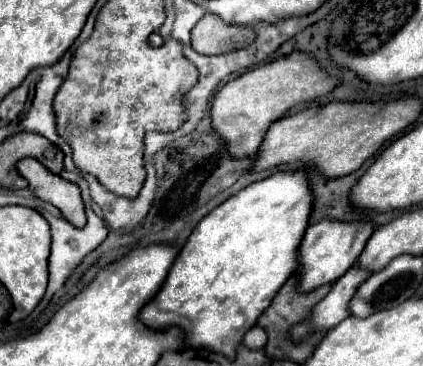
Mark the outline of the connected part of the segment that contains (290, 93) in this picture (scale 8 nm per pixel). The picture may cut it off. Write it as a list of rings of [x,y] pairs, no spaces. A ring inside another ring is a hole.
[[[291,53],[273,63],[247,71],[217,91],[211,105],[211,127],[235,159],[253,157],[273,121],[281,119],[293,105],[315,101],[317,97],[331,93],[335,85],[337,79],[327,77],[313,57]]]

